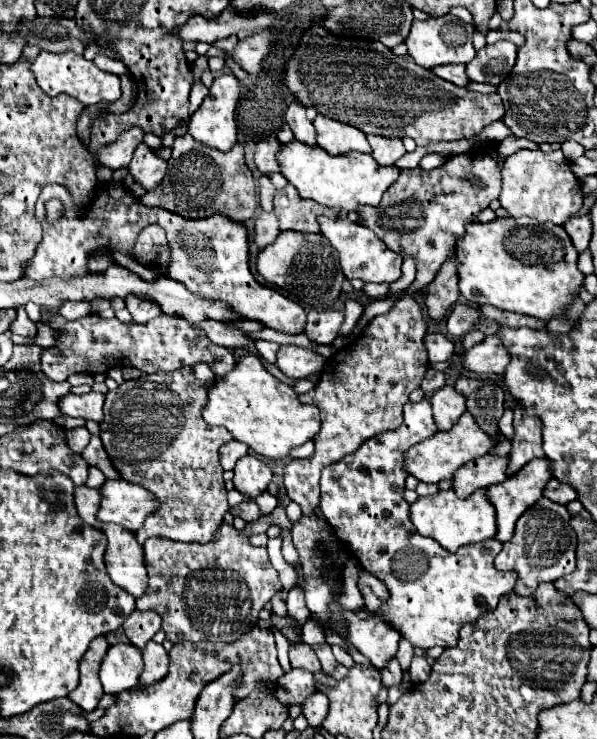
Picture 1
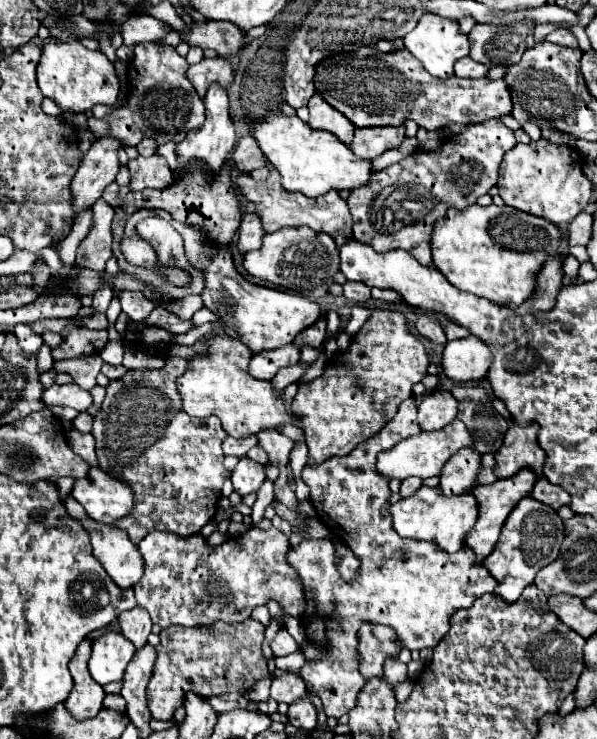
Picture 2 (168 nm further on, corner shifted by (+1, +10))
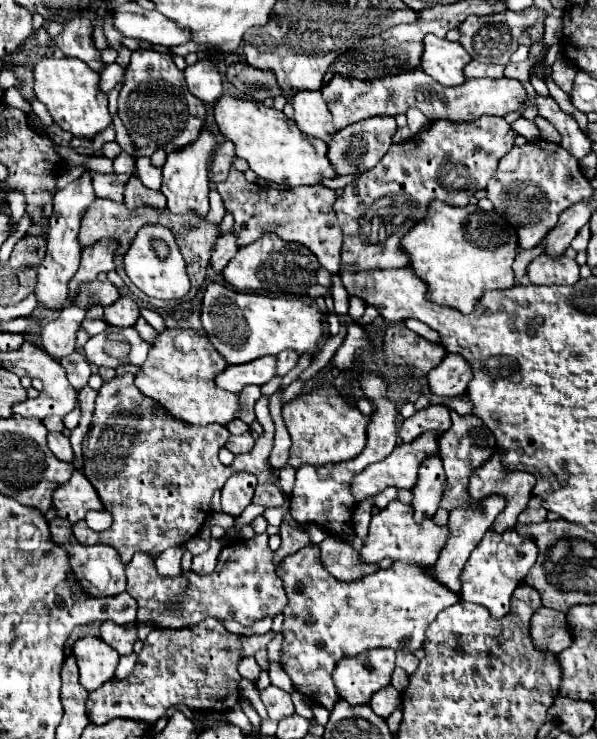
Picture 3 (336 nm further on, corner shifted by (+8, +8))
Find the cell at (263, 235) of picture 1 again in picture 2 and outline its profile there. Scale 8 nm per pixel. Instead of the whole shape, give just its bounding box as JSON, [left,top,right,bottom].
[238,212,262,252]

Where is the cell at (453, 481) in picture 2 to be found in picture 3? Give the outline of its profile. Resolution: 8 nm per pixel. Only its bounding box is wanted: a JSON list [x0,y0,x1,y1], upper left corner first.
[411,454,447,520]

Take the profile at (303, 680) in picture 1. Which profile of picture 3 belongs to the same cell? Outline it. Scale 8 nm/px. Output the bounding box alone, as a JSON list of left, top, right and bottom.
[261,686,295,720]

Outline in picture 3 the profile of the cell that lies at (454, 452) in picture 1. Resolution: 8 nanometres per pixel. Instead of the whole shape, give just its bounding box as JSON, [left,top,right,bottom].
[351,432,439,504]

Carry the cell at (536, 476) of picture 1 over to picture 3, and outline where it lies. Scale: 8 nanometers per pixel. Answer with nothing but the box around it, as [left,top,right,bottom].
[427,496,503,592]

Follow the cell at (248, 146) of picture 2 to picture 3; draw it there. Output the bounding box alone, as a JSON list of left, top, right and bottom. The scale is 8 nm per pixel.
[209,140,235,182]

